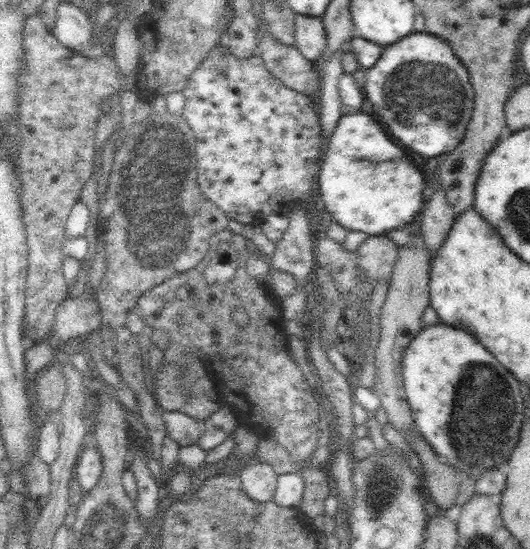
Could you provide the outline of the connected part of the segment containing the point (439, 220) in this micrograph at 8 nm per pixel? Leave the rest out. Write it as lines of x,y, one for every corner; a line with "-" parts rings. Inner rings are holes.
437,190
429,200
424,202
419,219
421,238
428,246
431,264
437,251
443,246
453,221
456,219
453,207
447,201
443,190

